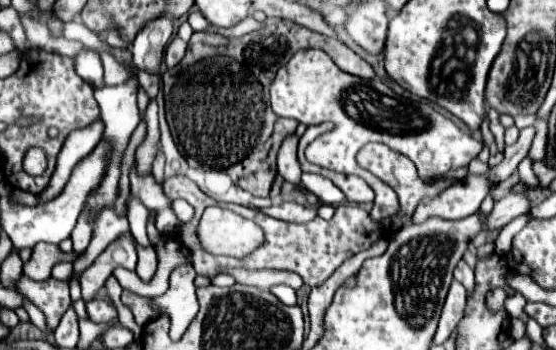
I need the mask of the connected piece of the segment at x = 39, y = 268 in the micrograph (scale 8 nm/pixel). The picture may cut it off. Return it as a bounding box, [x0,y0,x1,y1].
[23,244,81,280]

